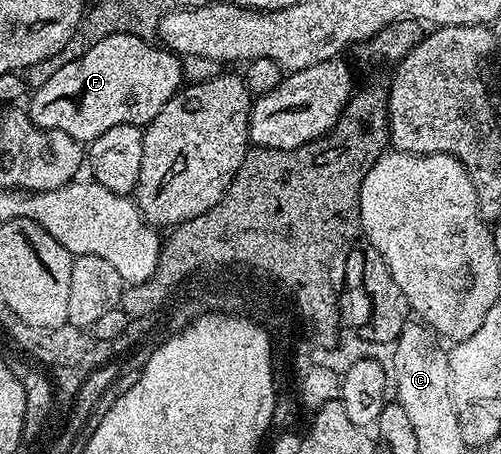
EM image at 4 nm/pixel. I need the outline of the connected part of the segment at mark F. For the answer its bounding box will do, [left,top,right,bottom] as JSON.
[30,34,184,142]

